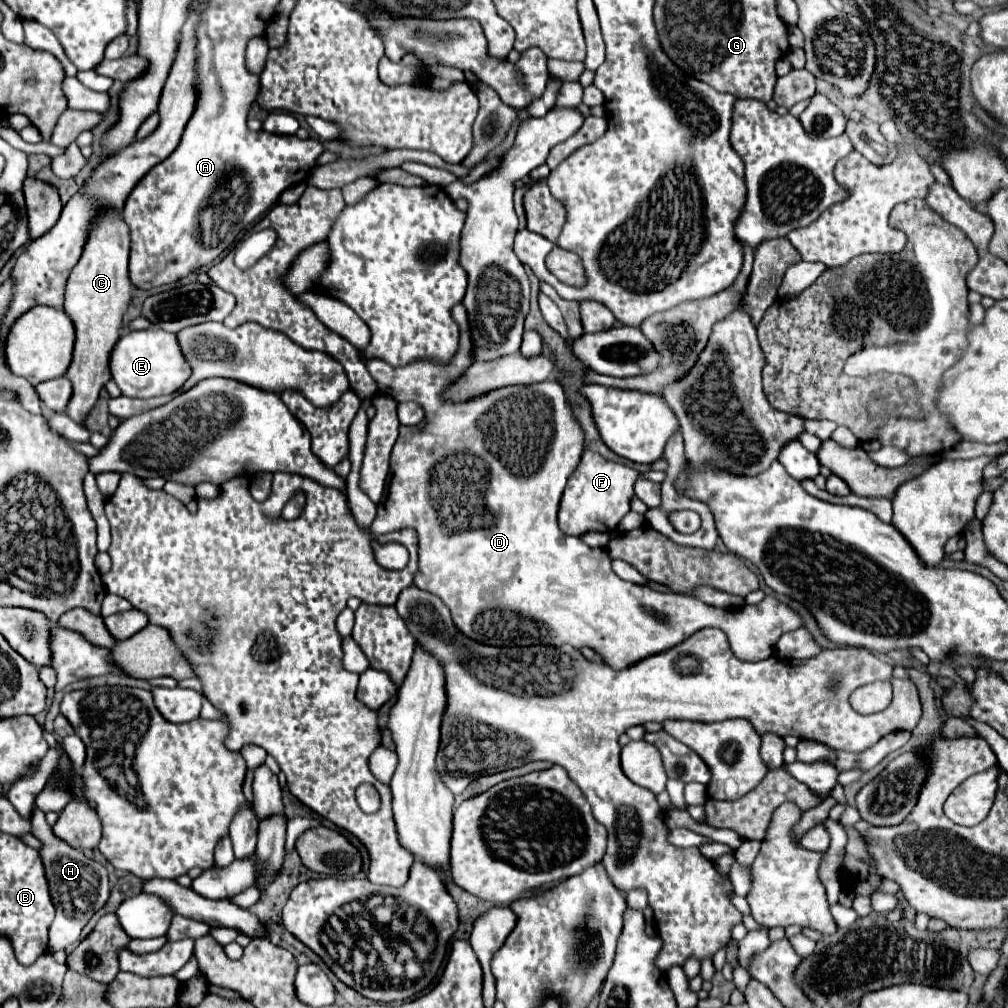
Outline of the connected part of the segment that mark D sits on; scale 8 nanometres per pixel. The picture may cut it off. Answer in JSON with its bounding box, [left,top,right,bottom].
[368,303,804,671]

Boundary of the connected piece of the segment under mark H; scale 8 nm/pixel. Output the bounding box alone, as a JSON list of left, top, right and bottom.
[30,807,110,951]

